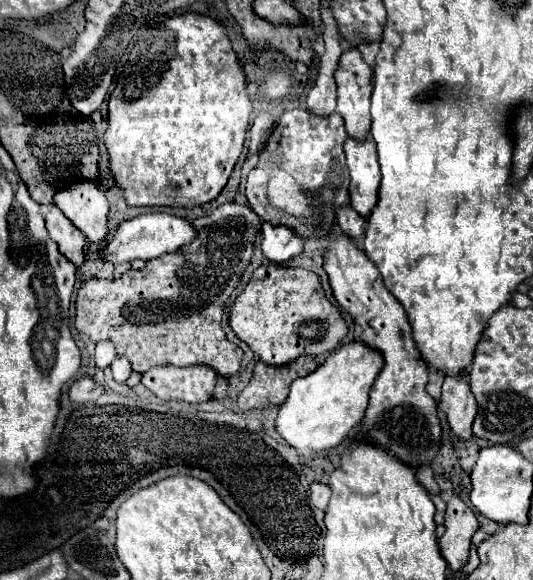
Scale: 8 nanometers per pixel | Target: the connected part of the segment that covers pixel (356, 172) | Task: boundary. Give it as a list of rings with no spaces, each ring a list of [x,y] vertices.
[[[347,140],[345,156],[351,174],[349,206],[367,220],[379,200],[381,174],[377,164],[377,150],[373,148],[371,140],[365,140],[365,144],[357,144],[357,140]]]

